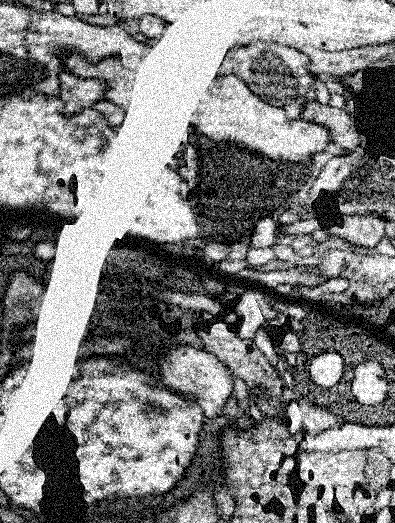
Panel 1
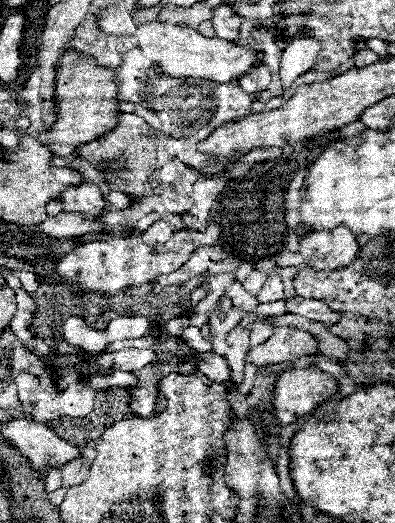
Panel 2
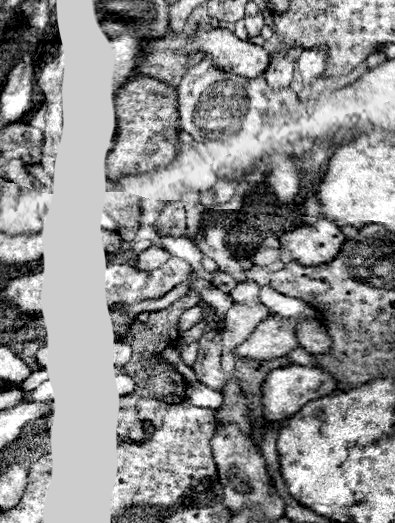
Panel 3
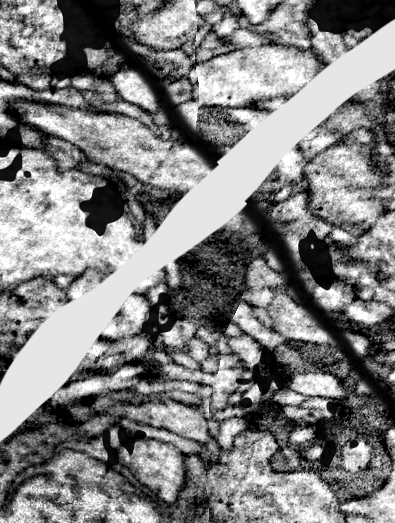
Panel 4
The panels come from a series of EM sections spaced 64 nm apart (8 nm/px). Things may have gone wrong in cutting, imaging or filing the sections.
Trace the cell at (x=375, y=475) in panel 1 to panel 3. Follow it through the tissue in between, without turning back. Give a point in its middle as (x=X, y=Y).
(x=10, y=486)

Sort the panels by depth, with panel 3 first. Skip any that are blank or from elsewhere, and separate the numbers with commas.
3, 2, 4, 1

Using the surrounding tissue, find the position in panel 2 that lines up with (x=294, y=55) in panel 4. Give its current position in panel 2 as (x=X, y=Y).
(x=107, y=4)

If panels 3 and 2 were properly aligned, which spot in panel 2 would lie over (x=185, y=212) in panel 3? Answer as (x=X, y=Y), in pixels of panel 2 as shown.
(x=206, y=214)

